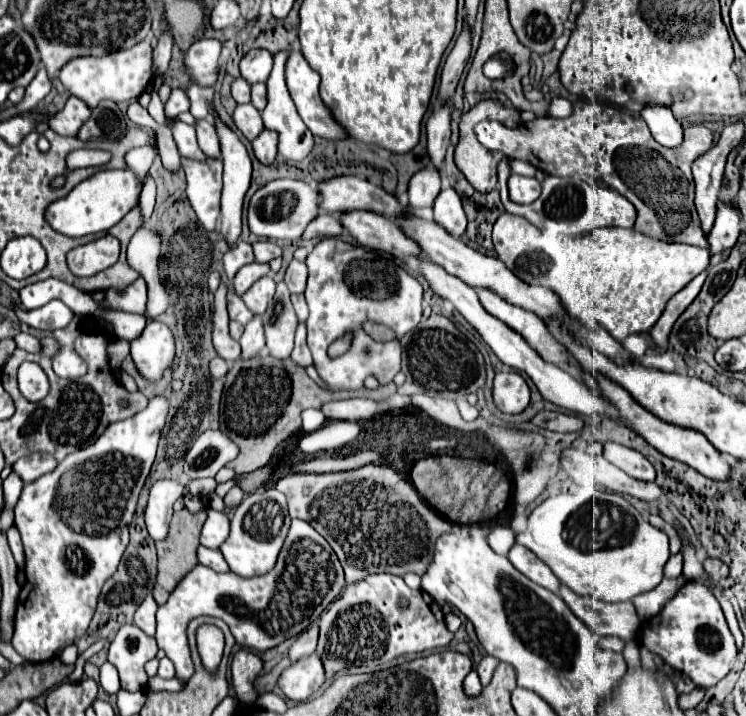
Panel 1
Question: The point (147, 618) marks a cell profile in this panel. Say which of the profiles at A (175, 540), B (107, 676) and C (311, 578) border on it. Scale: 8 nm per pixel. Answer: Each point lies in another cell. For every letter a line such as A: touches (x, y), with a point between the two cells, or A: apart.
A: touches (155, 600)
B: apart
C: touches (156, 621)

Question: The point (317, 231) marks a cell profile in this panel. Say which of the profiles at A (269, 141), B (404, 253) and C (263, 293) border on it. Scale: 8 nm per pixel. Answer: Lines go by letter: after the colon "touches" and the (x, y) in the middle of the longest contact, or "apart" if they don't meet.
A: apart
B: touches (341, 224)
C: apart

